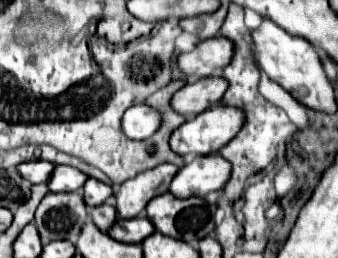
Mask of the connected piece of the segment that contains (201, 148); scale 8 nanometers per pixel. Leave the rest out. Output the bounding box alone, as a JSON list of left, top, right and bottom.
[170,103,244,155]

